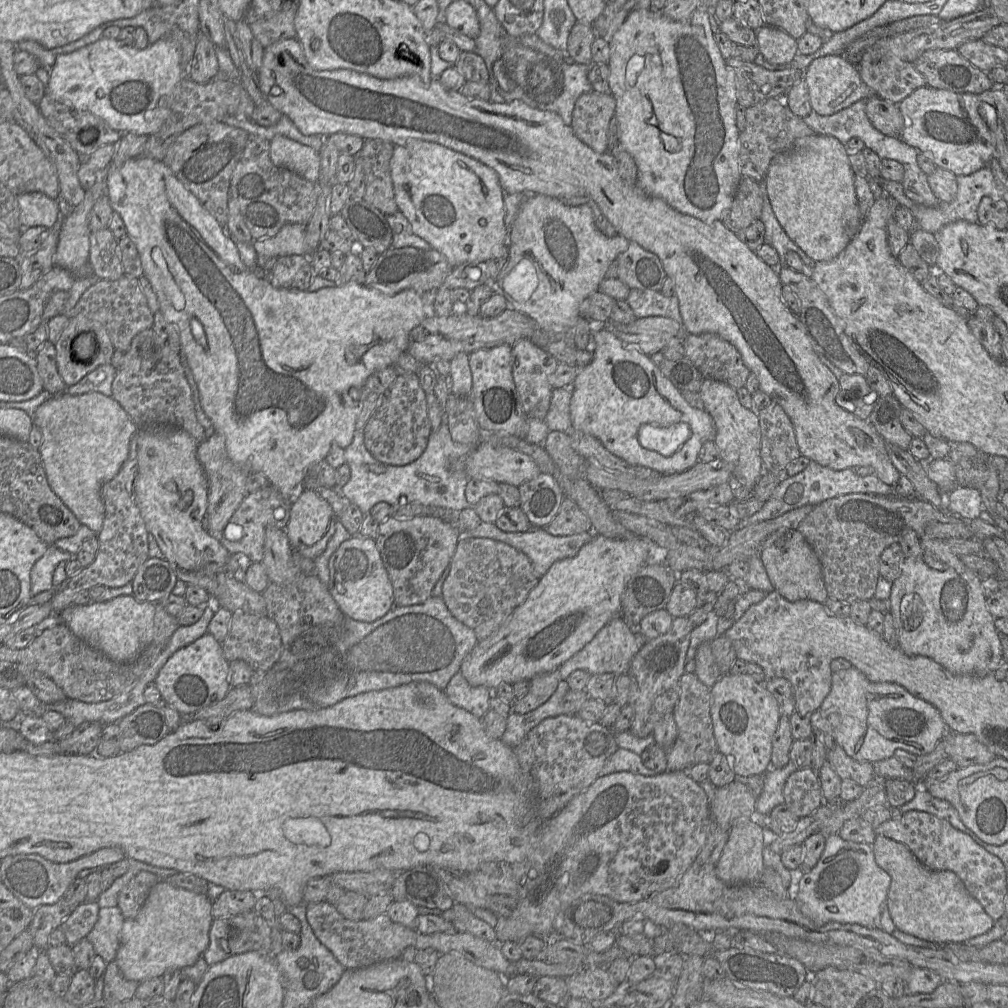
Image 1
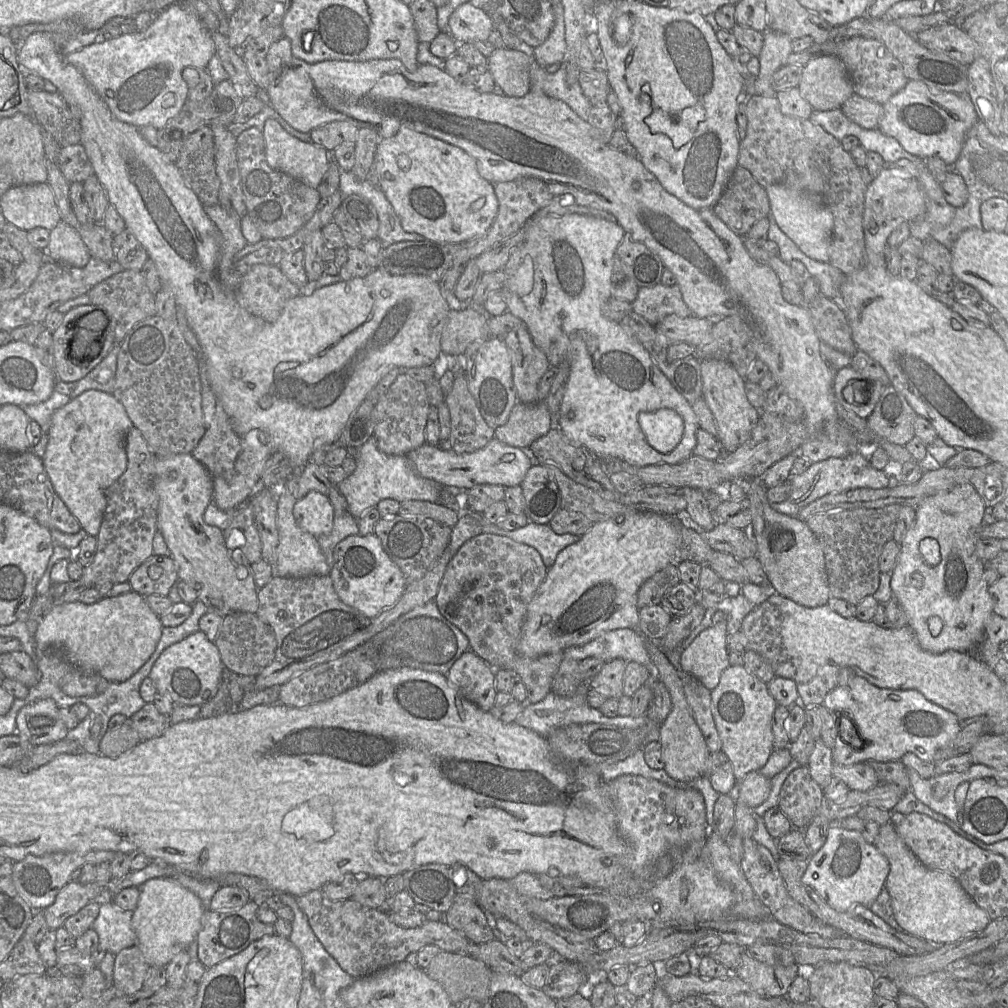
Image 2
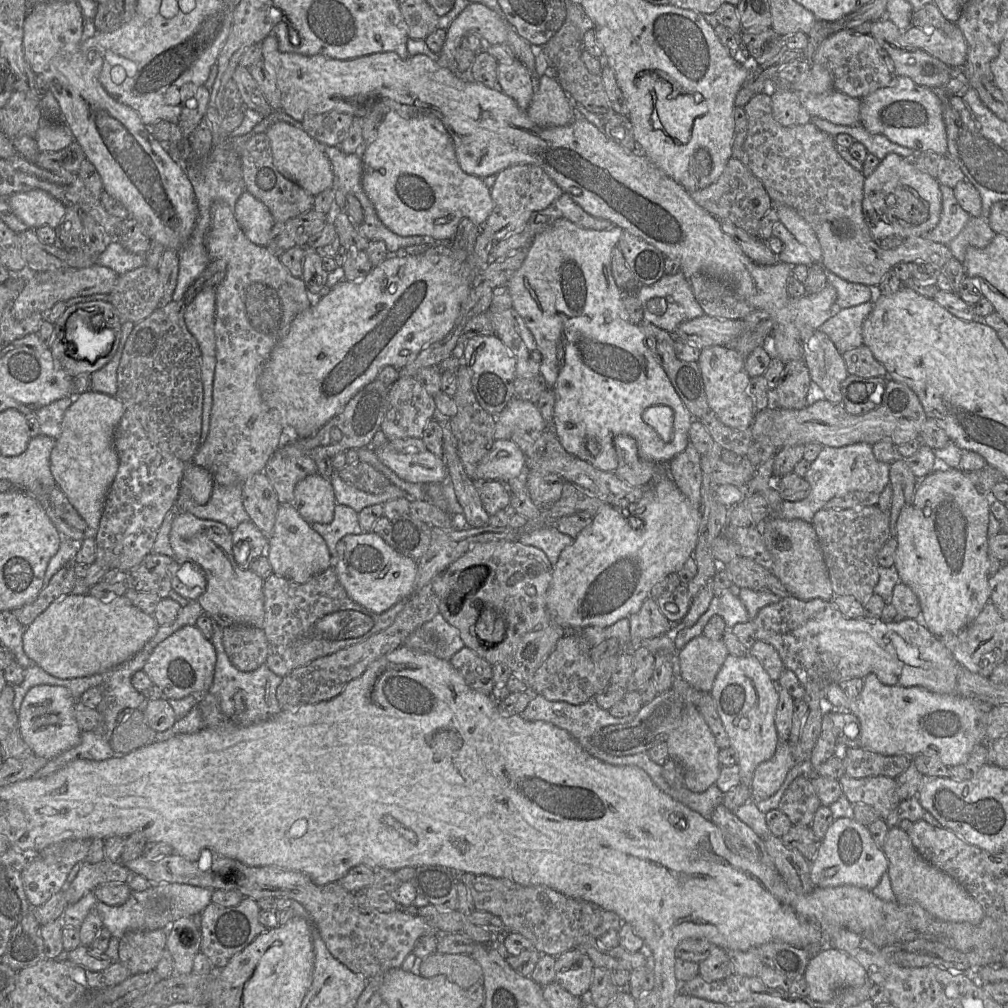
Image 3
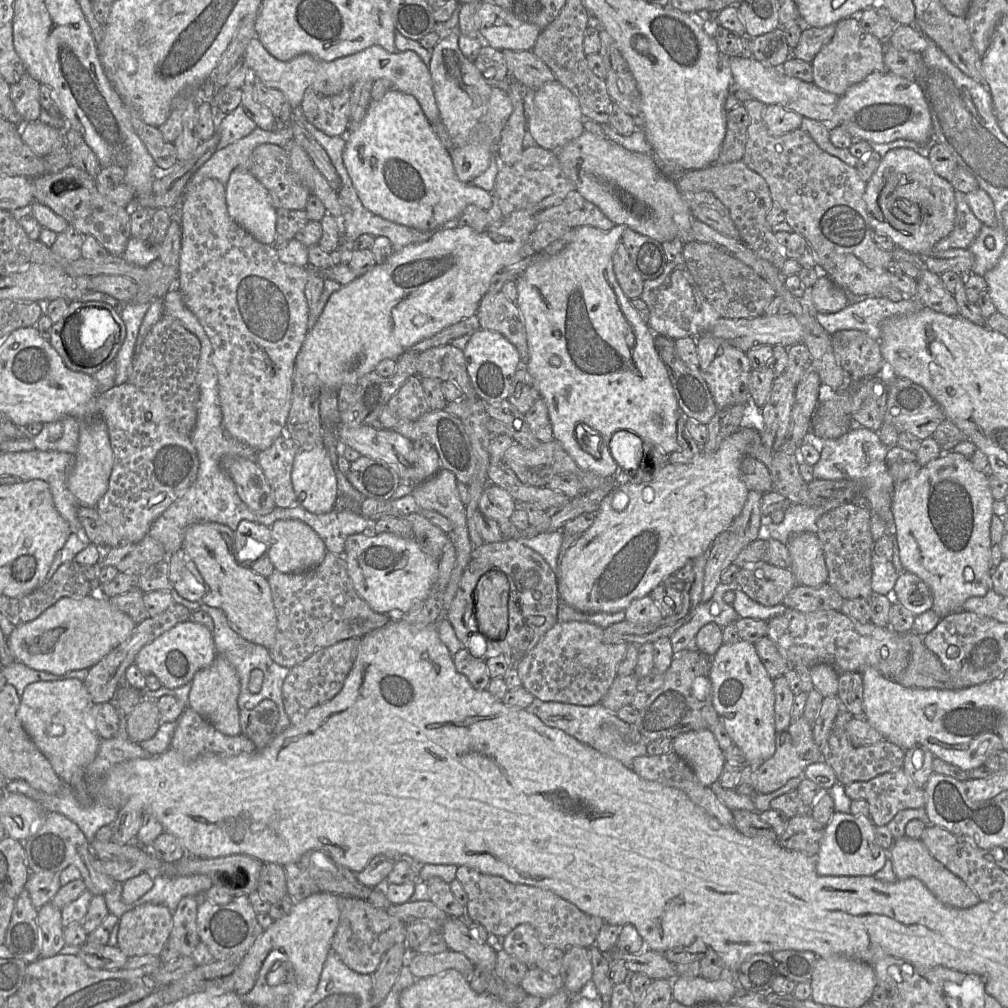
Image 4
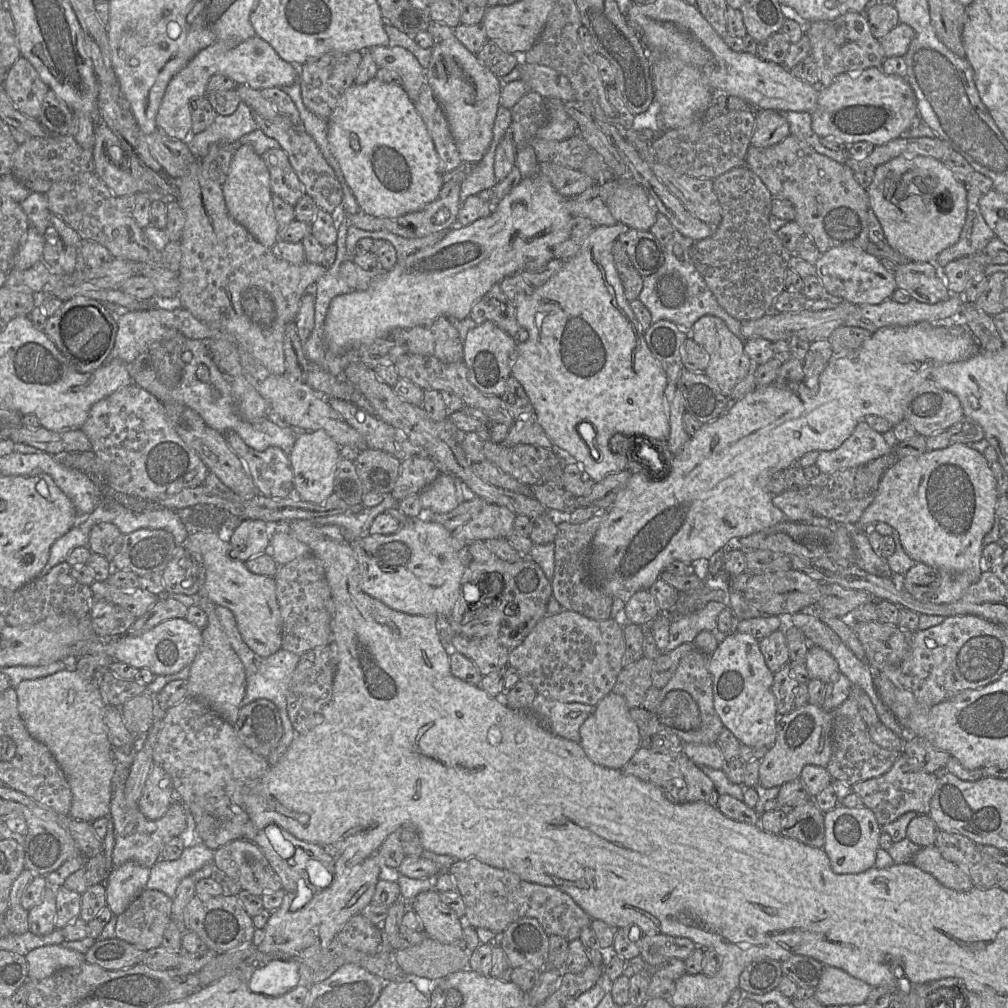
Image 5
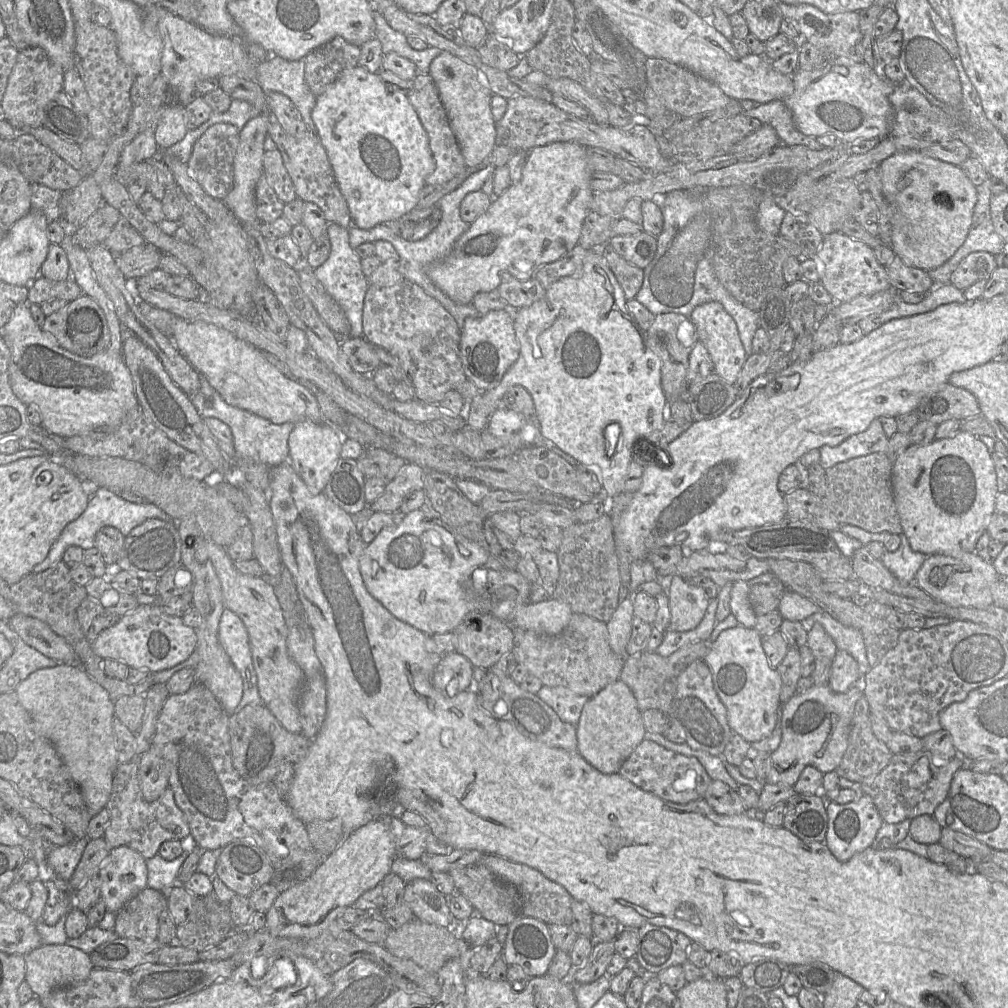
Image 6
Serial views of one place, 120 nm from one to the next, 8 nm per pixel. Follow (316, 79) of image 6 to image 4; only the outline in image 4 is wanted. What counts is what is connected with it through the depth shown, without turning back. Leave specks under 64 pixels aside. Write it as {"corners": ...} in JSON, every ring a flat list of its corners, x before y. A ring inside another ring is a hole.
{"corners":[[312,89,305,91,301,103,306,119,326,135,346,136,350,122,351,89,325,96]]}

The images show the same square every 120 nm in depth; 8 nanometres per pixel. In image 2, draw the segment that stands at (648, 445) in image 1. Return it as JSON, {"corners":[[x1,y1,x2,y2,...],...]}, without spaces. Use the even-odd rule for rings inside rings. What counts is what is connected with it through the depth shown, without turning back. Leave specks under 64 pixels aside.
{"corners":[[672,409,641,412,638,423,648,444,662,454,673,451,684,432,682,418]]}

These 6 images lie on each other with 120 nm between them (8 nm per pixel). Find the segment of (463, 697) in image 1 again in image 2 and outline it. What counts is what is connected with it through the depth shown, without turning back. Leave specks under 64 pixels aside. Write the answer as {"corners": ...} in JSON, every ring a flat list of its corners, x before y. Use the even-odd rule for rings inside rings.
{"corners":[[471,649,463,652,446,674,452,687,483,711,489,711,494,706,498,692,495,676,495,669]]}

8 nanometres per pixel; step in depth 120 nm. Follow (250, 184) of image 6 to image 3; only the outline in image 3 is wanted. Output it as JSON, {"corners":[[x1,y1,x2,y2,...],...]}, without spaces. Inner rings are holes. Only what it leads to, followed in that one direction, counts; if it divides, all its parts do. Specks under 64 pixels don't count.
{"corners":[[244,191,235,203,233,212,245,236,252,243,266,247,275,224,269,209,252,194]]}

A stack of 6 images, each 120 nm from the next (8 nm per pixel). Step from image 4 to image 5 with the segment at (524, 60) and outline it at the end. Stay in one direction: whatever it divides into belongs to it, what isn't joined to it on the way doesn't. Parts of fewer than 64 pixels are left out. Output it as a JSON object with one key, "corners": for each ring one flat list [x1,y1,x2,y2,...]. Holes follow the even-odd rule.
{"corners":[[520,61,518,67,520,79,528,85,530,91,537,92,544,99,560,99,563,102,576,99,570,81,556,70,523,61]]}

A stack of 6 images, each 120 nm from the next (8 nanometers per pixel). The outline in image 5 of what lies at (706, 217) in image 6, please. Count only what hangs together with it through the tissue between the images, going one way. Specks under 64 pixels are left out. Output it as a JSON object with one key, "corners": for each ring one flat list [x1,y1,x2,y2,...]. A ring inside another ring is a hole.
{"corners":[[678,230,673,231,670,240,663,246,664,263,655,273,643,277,643,288,638,299,650,311,652,324,660,320,668,320,690,335,693,325,698,319,711,315,722,319,728,329,741,339,741,321,730,316,719,305,691,261,689,250,694,242,683,236]]}

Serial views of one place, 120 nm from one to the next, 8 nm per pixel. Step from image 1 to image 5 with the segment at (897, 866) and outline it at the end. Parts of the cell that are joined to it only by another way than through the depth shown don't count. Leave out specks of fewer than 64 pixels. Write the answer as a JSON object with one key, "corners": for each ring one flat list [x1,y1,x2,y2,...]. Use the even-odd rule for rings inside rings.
{"corners":[[935,845,921,847,911,863,931,874,947,888,965,892,974,887,970,876,956,864,946,860]]}

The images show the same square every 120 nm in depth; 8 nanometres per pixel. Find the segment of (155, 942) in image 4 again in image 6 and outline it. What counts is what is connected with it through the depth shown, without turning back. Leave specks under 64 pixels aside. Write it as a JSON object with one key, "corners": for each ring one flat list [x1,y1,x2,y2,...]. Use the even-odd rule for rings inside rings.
{"corners":[[146,887,116,913,114,930,119,938,157,939,159,916,166,908,166,895]]}

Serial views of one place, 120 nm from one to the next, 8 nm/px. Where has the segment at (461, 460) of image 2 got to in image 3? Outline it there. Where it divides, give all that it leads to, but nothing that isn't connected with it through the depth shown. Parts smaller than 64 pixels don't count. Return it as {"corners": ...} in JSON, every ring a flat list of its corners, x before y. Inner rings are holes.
{"corners":[[398,438,375,449,377,457,400,479,419,484,443,483,448,481,448,472,441,457,437,457,424,445,421,438],[510,439,494,440,489,452,475,471,475,481,498,480,506,484,516,477,523,477,527,458]]}

